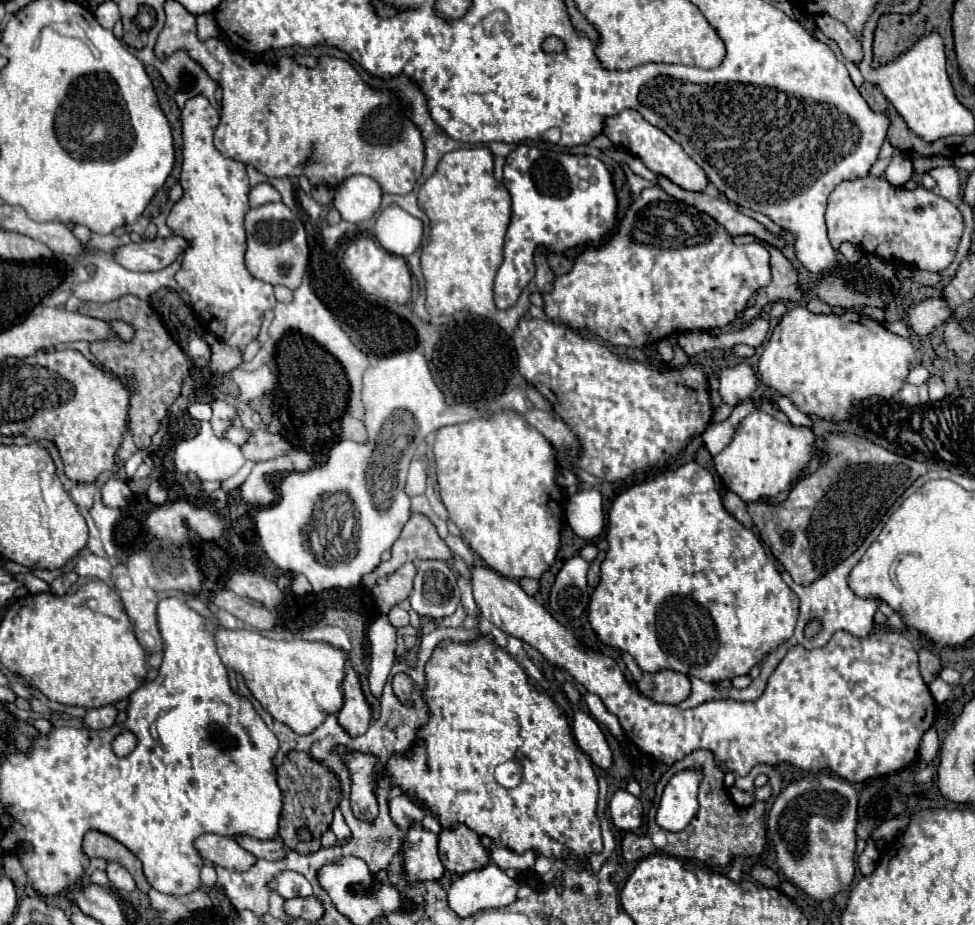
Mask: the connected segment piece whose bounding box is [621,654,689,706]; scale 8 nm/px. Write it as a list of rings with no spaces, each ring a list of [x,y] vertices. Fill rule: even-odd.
[[[621,654],[627,670],[631,672],[637,690],[657,704],[681,704],[689,698],[689,678],[681,672],[661,670],[661,672],[643,672],[629,654]]]

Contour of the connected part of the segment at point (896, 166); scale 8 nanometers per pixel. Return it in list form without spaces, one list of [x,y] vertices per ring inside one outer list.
[[[895,154],[891,164],[887,166],[885,178],[895,184],[895,186],[903,186],[905,182],[909,182],[913,176],[913,166],[911,166],[911,156],[909,154]]]

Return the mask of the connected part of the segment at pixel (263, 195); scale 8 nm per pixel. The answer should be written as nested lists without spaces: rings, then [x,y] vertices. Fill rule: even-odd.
[[[259,184],[259,186],[251,188],[251,192],[249,192],[249,204],[253,208],[269,204],[269,202],[279,202],[279,200],[281,200],[279,192],[273,186],[269,186],[269,184]]]

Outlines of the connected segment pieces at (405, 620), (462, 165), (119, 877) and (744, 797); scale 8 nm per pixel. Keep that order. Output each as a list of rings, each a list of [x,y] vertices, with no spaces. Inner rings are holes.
[[[393,606],[393,608],[389,610],[387,618],[389,618],[389,622],[391,622],[395,628],[403,628],[403,626],[409,624],[409,614],[407,614],[405,610],[401,610],[399,606]]]
[[[485,146],[459,148],[459,150],[451,150],[449,154],[445,154],[439,160],[435,174],[421,186],[417,198],[419,198],[419,208],[427,214],[429,222],[431,222],[429,224],[429,228],[431,228],[429,242],[421,250],[421,272],[425,278],[427,312],[431,316],[441,316],[441,314],[453,314],[453,312],[463,310],[463,312],[477,314],[477,316],[487,316],[489,320],[497,322],[509,336],[513,336],[515,328],[519,326],[519,320],[531,306],[529,296],[533,292],[547,294],[549,290],[553,290],[555,276],[553,276],[545,256],[537,256],[535,258],[537,274],[527,284],[527,288],[521,292],[517,304],[511,306],[509,310],[497,310],[495,300],[493,300],[493,278],[503,262],[503,240],[505,240],[505,232],[507,232],[509,218],[511,218],[511,196],[505,190],[505,186],[493,178],[493,154],[489,152],[489,148],[485,148]]]
[[[109,862],[107,864],[107,876],[109,876],[109,882],[121,892],[121,894],[129,894],[135,890],[135,882],[131,878],[131,874],[117,862]]]
[[[735,786],[729,788],[729,794],[735,800],[735,804],[739,804],[739,806],[751,806],[753,800],[755,800],[755,794],[753,792],[749,792],[749,790],[747,792],[745,790],[737,790]]]

